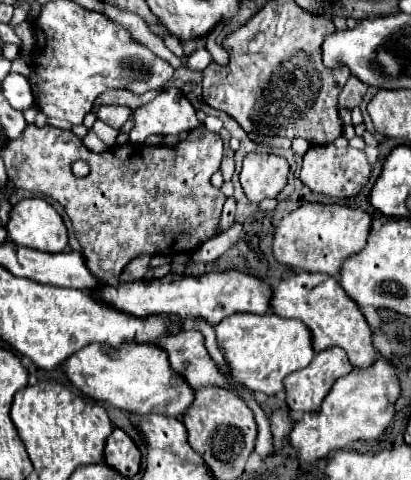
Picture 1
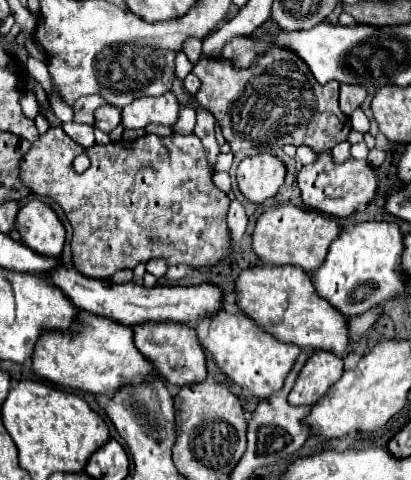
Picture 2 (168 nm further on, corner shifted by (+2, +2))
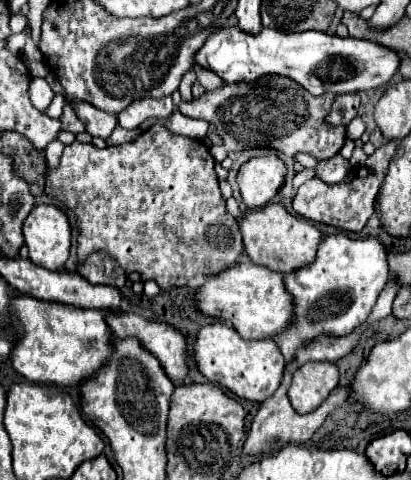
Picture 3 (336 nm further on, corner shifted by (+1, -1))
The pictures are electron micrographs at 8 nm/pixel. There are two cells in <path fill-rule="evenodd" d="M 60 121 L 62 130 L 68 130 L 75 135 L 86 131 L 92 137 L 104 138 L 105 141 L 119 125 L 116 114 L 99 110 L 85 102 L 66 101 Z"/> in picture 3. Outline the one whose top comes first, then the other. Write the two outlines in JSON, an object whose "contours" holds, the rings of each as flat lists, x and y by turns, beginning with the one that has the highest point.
{"contours":[[[66,101,64,105,60,121,62,130,68,130,68,132,72,132,75,135,86,131,85,123,77,116,73,103,70,103,70,101]],[[79,102,73,103,73,107,77,116,85,123,86,132,92,137,104,138,107,141,119,125,116,114,94,108,92,104]]]}

